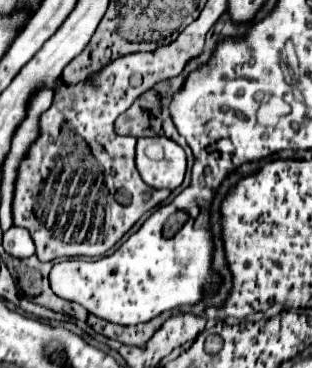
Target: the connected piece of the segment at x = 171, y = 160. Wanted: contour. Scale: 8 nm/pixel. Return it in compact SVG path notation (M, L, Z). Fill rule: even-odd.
M165 136L137 140L137 170L151 188L175 190L185 178L185 168L185 152L177 142ZM149 146L161 148L161 158L147 154Z

